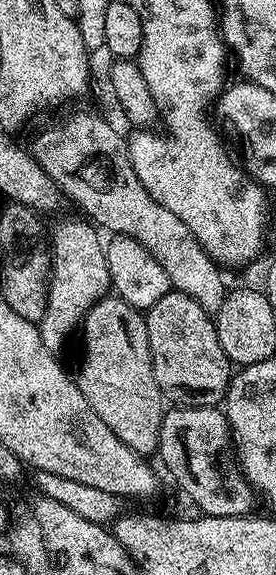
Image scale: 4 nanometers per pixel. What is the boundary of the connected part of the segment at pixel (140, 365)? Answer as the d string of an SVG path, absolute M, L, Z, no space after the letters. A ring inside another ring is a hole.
M105 297L84 316L83 331L84 360L80 372L74 375L82 397L110 425L110 433L118 441L141 457L155 456L160 446L166 400L158 381L154 381L144 315L118 297Z

